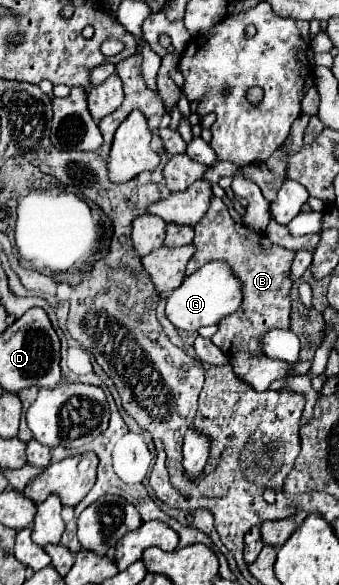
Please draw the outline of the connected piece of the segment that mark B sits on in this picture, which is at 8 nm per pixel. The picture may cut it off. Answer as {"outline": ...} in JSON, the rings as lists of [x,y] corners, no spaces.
{"outline":[[[216,196],[210,198],[210,208],[204,218],[194,226],[194,234],[196,236],[192,244],[196,246],[196,252],[186,266],[186,276],[194,274],[200,266],[212,260],[222,260],[242,282],[242,306],[234,314],[228,314],[218,322],[218,332],[212,336],[212,342],[230,354],[238,350],[260,354],[262,332],[266,332],[268,328],[280,328],[280,320],[290,318],[288,296],[292,288],[290,264],[294,252],[272,244],[264,234],[254,232],[244,224],[236,224],[228,214],[226,204]]]}

